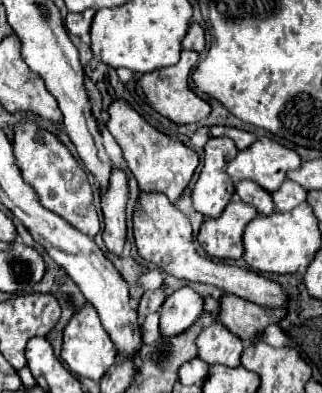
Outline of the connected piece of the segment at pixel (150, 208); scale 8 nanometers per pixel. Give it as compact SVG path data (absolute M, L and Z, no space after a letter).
M141 192L141 202L139 202L139 208L133 216L133 234L135 234L135 244L137 244L139 254L147 262L153 262L161 270L165 270L177 278L213 284L213 286L221 288L223 292L241 296L245 300L251 300L255 304L269 306L269 308L271 306L275 306L275 308L287 308L289 306L289 296L279 282L269 280L269 278L265 278L253 270L247 270L247 268L239 268L239 266L231 266L231 264L219 264L215 260L201 258L195 252L193 242L191 242L191 224L187 220L187 216L181 214L171 202L167 202L167 198L163 198L163 194Z

